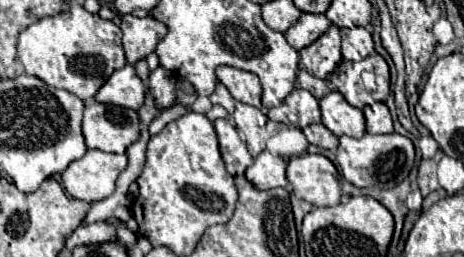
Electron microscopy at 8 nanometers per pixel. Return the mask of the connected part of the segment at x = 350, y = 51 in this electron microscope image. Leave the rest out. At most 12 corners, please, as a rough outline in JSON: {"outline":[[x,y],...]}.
{"outline":[[341,29],[343,59],[361,61],[373,53],[371,31]]}

